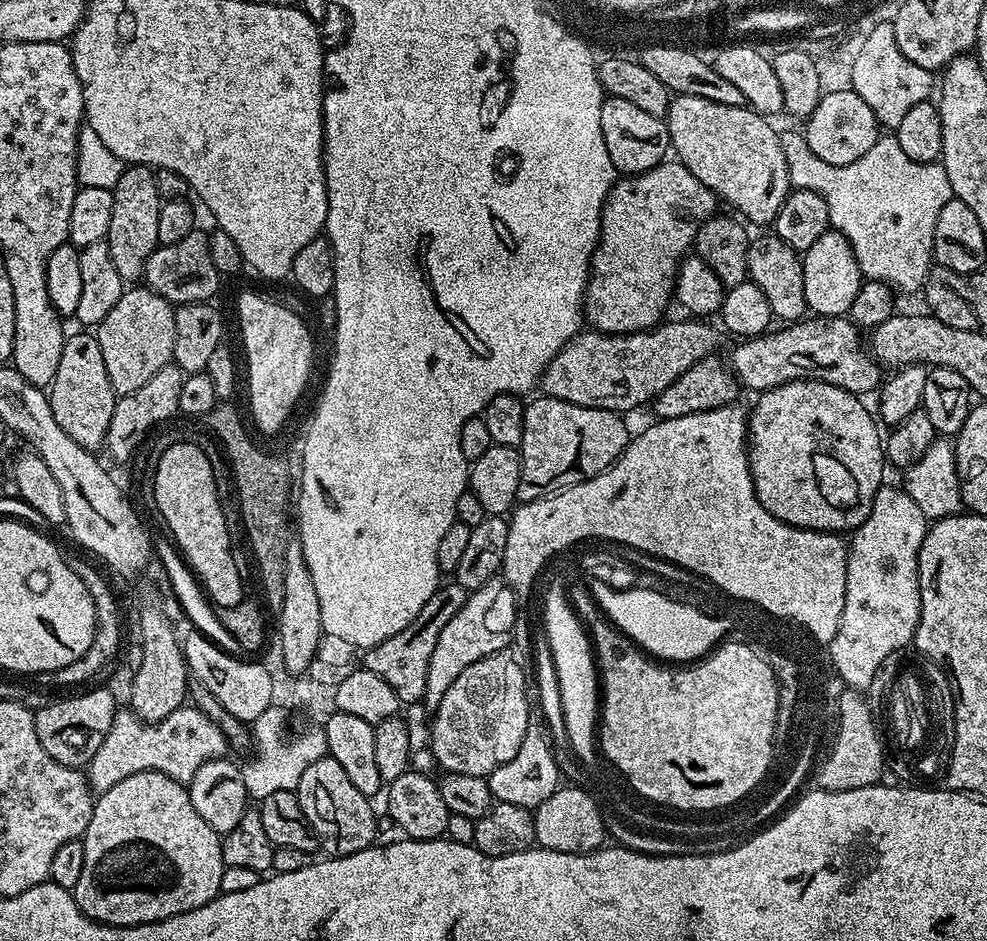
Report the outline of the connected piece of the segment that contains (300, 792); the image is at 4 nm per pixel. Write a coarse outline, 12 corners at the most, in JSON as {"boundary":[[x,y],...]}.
{"boundary":[[335,758],[295,794],[329,857],[373,847],[373,801]]}

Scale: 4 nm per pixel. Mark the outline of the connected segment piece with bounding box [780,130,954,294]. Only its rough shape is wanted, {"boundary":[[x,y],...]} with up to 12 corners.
{"boundary":[[780,132],[864,280],[919,293],[953,200],[943,163],[884,134],[846,166]]}

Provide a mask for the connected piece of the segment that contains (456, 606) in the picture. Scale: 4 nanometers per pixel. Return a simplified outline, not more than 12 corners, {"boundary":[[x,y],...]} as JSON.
{"boundary":[[441,583],[398,634],[363,653],[401,705],[419,705],[446,622],[470,593]]}

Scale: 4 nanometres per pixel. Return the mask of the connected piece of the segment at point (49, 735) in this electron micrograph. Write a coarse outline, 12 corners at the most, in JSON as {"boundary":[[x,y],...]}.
{"boundary":[[110,689],[35,709],[50,758],[83,769],[106,742],[118,705]]}

